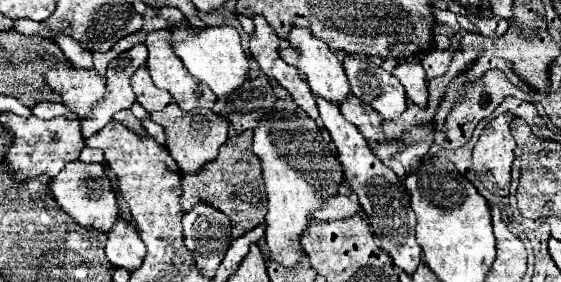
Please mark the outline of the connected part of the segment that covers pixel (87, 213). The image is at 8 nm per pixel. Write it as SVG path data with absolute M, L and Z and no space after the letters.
M79 159L67 163L57 177L51 179L47 185L47 193L55 199L55 203L75 219L85 229L97 229L101 233L109 233L115 223L119 221L119 205L117 205L117 195L111 185L111 179L107 177L107 171L99 163L83 163Z

